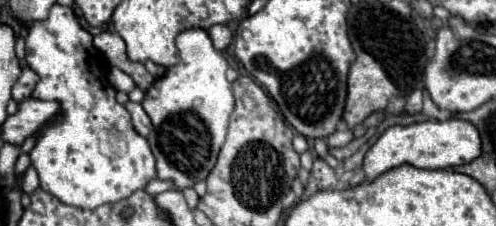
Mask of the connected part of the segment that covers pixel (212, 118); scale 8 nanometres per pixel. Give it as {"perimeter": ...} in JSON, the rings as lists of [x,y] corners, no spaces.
{"perimeter":[[[188,28],[176,36],[176,46],[180,50],[180,62],[166,70],[164,76],[156,78],[152,88],[146,92],[142,100],[142,108],[150,116],[154,124],[154,132],[148,134],[150,148],[156,156],[156,172],[162,180],[172,180],[180,190],[194,186],[198,180],[206,180],[208,172],[214,168],[220,146],[226,138],[228,118],[234,110],[234,94],[232,84],[226,80],[228,62],[212,44],[212,38],[204,28]]]}

